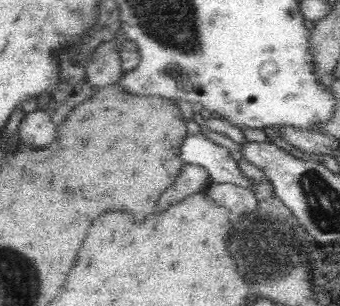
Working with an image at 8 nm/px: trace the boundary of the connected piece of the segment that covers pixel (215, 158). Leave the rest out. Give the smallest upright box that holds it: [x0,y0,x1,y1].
[180,133,256,193]

